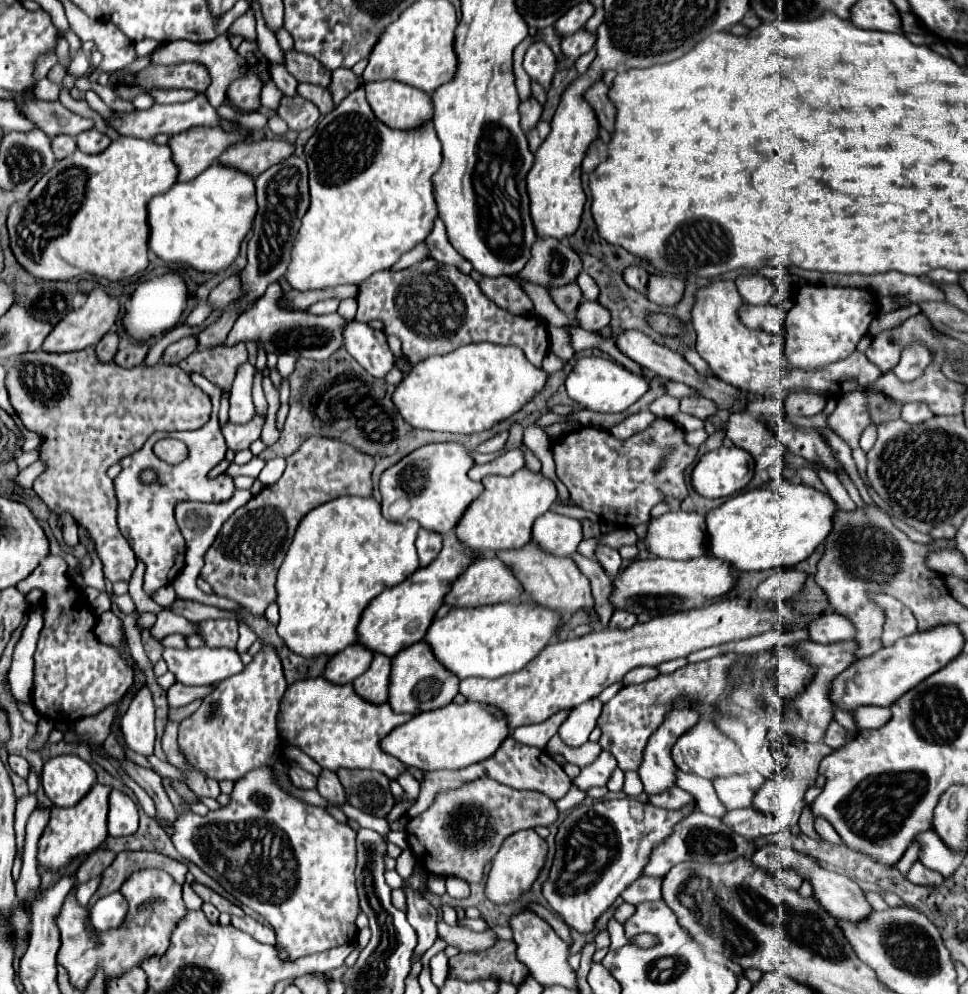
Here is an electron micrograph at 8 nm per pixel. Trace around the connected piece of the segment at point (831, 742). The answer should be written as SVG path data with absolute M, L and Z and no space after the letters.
M830 721L824 737L822 737L822 743L826 743L828 747L832 749L838 749L844 745L844 737L846 737L846 729L842 729L836 721Z

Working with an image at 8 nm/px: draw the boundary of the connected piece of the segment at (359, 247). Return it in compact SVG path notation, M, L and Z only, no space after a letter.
M358 87L346 99L342 99L342 103L338 107L334 107L326 117L322 117L316 133L308 139L308 143L304 147L304 159L310 169L310 207L306 211L306 215L302 217L302 227L300 227L294 247L292 247L292 263L284 275L284 279L290 283L292 289L308 291L308 289L330 289L330 287L338 287L338 285L360 285L372 273L390 269L400 259L400 255L414 249L418 243L422 243L426 239L426 233L430 233L430 225L438 217L436 201L432 195L432 175L438 171L438 167L442 163L440 145L436 145L434 129L430 129L430 125L426 125L426 133L394 133L392 129L386 129L386 125L382 125L374 117L374 113L366 101L364 87Z

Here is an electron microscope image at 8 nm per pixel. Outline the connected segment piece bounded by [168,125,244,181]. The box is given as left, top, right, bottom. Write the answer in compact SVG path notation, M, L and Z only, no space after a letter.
M220 125L192 127L170 139L172 157L180 167L178 181L192 181L218 161L218 157L234 143L244 141L238 129L226 131Z

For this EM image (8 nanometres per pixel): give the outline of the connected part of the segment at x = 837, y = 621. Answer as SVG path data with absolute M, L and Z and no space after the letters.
M826 611L808 623L808 637L816 643L834 643L842 639L852 639L854 629L850 629L850 621L838 617L838 613Z

